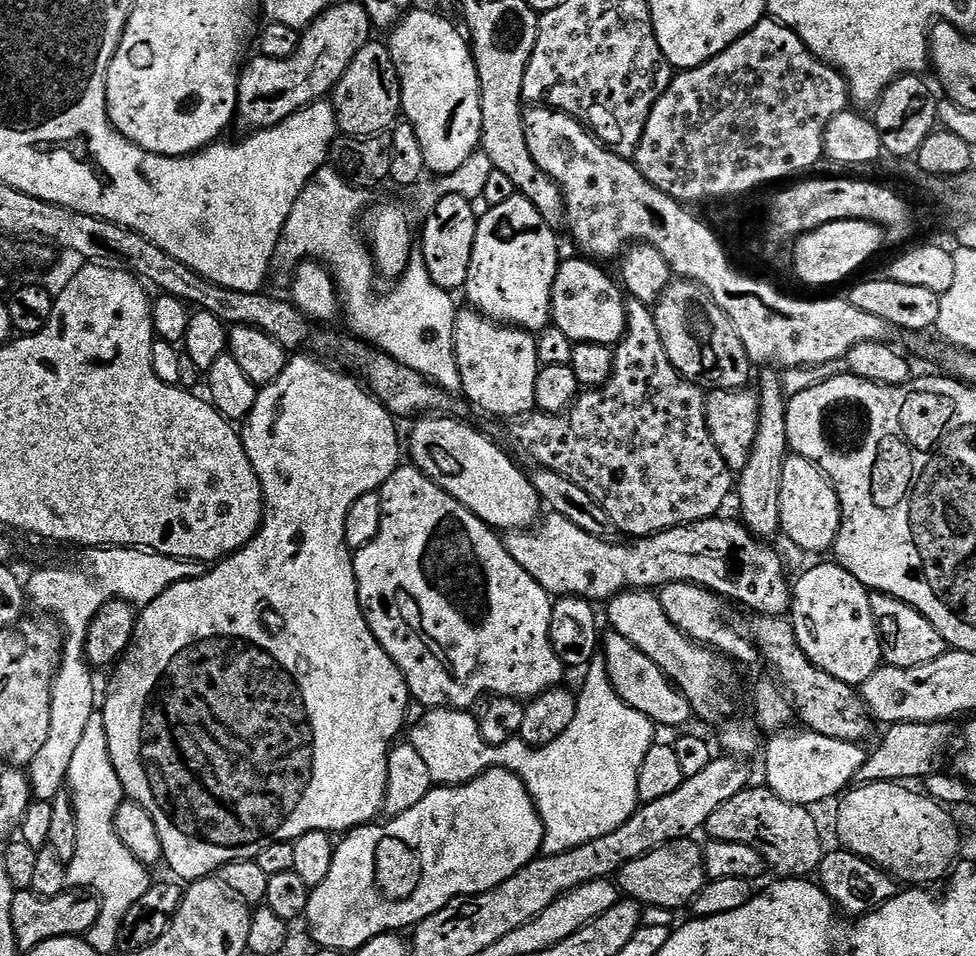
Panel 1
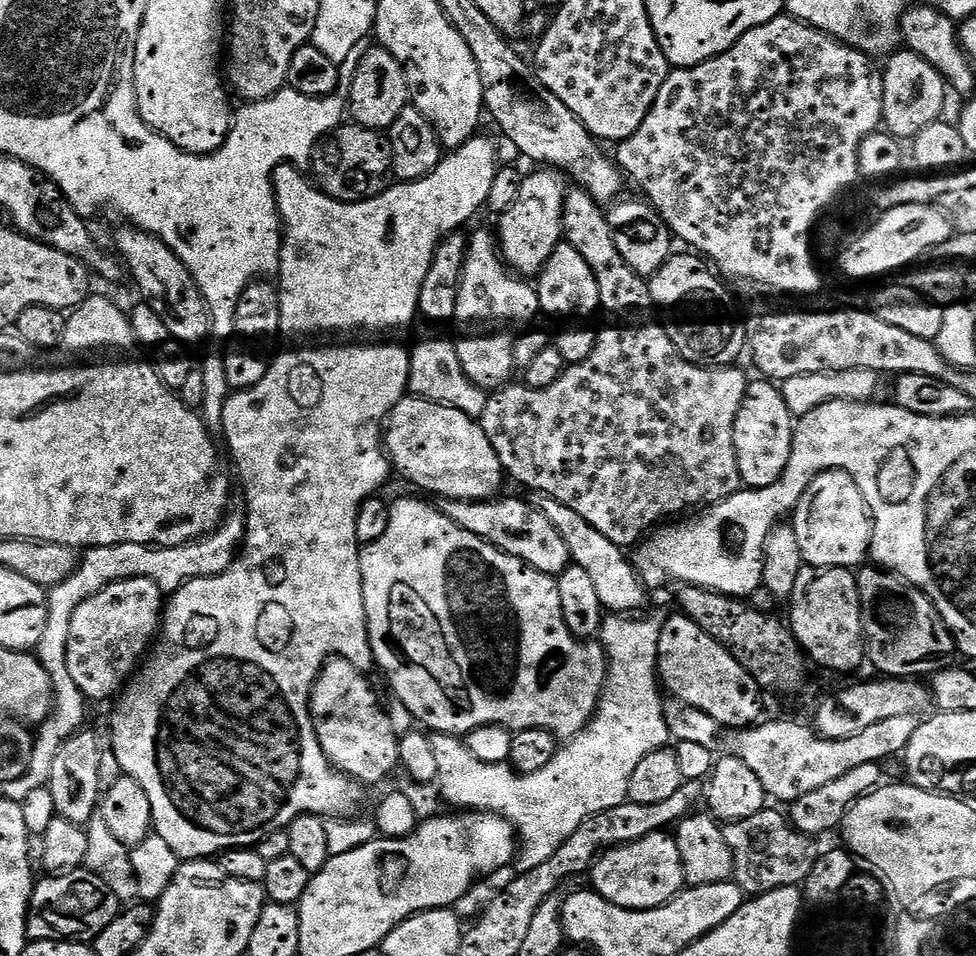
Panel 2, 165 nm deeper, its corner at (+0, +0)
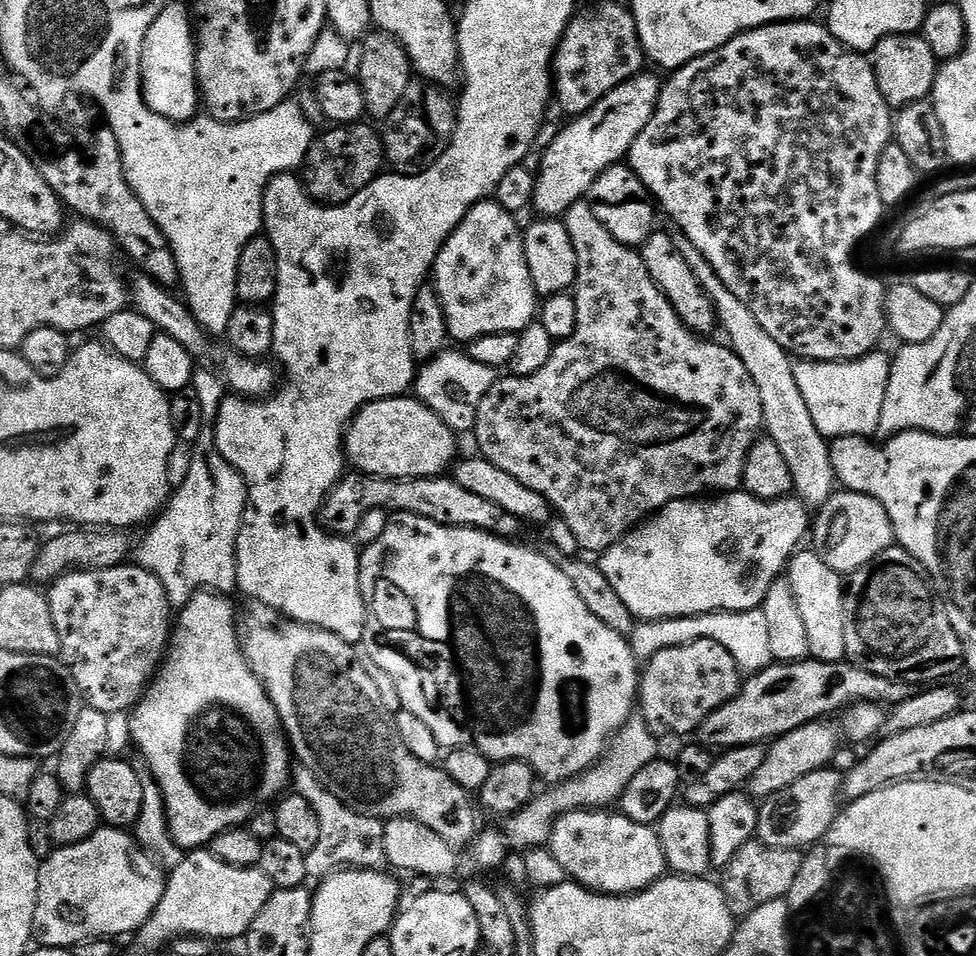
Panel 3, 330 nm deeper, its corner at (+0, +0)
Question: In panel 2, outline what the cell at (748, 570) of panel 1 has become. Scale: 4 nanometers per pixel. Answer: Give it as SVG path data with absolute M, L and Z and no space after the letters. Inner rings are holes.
M441 499L438 507L446 514L446 518L450 518L450 522L462 526L462 530L470 530L470 534L474 534L485 540L487 544L493 544L498 550L526 562L534 570L545 572L548 576L559 577L560 573L568 567L570 557L562 534L558 534L558 530L554 530L550 518L546 518L546 514L542 514L539 508L528 503L527 499L500 499Z

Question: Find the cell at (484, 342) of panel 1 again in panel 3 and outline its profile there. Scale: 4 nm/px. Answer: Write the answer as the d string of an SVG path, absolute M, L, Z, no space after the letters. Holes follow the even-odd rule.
M495 199L483 200L481 204L475 204L470 214L466 214L438 254L434 265L434 287L444 307L449 337L453 341L461 340L461 345L467 346L486 334L519 334L537 319L538 297L530 278L530 266L526 266L524 234L516 220L517 217Z

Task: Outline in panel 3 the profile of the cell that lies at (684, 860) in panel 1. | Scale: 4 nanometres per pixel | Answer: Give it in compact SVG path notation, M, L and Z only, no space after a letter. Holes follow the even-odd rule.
M577 810L559 816L552 826L552 837L546 844L568 878L606 896L630 896L633 892L645 892L651 884L664 879L669 871L666 854L662 854L659 831L653 825L634 822L616 810Z

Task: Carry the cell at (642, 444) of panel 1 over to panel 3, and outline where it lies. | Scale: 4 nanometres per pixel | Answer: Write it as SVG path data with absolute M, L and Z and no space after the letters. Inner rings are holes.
M587 199L579 200L570 206L563 217L566 231L570 233L570 242L574 242L574 254L578 254L578 274L574 295L578 306L578 326L570 338L559 341L550 354L550 362L538 370L538 374L530 374L523 378L497 379L496 385L482 398L478 406L478 418L474 429L479 455L485 460L494 462L506 474L518 478L522 486L530 486L538 494L542 494L574 532L585 553L603 554L614 542L621 540L627 532L644 523L649 516L669 507L681 500L692 500L705 494L727 494L737 491L743 485L746 458L752 445L761 439L764 426L762 414L762 398L758 398L758 386L754 386L754 378L750 378L750 370L742 366L742 358L733 352L731 347L723 343L711 344L708 338L701 338L691 332L678 318L674 306L666 298L666 294L650 278L644 265L644 257L637 249L628 248L594 214L591 203Z

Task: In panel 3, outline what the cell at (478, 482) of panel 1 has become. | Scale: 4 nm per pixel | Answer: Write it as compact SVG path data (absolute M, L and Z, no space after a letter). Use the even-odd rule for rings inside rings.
M411 395L389 396L386 400L376 400L367 404L357 412L344 434L344 450L346 460L357 472L365 472L367 476L385 476L399 480L413 480L423 476L443 476L455 465L457 433L442 422L442 418L434 410L430 410Z

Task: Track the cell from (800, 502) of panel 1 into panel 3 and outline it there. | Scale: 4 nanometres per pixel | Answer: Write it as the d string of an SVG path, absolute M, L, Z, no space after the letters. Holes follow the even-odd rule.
M837 490L819 509L818 515L814 520L814 536L816 532L816 544L821 558L830 566L830 570L841 574L851 574L858 571L862 566L866 566L878 554L882 554L886 549L893 547L896 535L890 522L890 514L878 503L873 496L867 496L861 492L850 492L847 490Z

